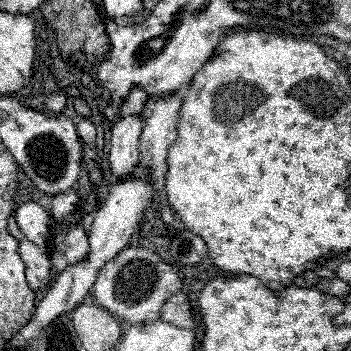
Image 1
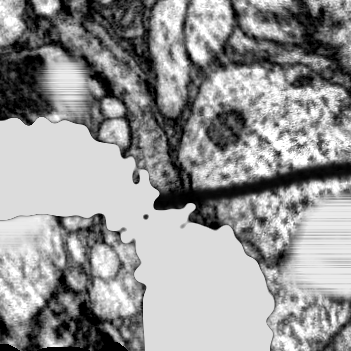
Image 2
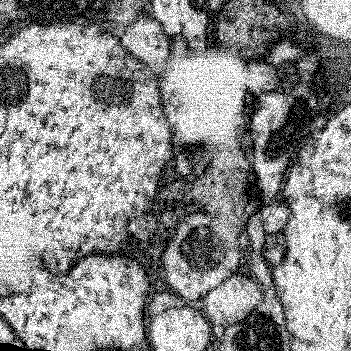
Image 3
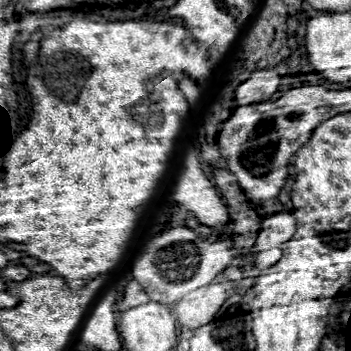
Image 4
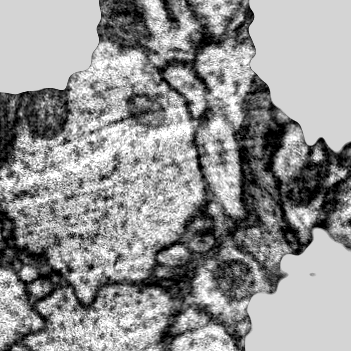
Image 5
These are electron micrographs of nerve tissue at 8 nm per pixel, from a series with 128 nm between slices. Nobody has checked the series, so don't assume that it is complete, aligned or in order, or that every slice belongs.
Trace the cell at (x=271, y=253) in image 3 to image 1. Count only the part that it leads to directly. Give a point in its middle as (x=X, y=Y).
(x=37, y=260)

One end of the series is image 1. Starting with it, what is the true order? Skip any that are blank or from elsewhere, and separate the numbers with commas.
1, 4, 5, 3, 2

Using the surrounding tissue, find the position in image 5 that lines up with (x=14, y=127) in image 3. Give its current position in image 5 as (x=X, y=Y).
(x=51, y=160)

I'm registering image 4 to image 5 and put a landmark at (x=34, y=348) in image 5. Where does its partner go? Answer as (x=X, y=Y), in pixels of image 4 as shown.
(x=6, y=328)

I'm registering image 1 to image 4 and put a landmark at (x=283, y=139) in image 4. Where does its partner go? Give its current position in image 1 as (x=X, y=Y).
(x=31, y=146)

